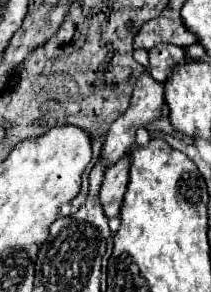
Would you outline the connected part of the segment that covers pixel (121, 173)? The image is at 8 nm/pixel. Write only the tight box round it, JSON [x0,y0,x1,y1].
[99,150,131,218]

